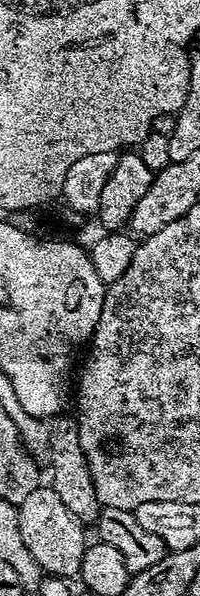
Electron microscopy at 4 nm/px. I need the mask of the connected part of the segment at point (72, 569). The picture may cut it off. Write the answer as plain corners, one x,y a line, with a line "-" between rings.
51,486
36,487
34,493
30,493
30,497
19,503
16,516
22,541
26,549
30,549
41,572
52,577
79,576
86,546
86,538
84,539
86,527
78,517
74,517
74,513
70,513
70,509
66,509
62,497
58,497
58,493
53,491

